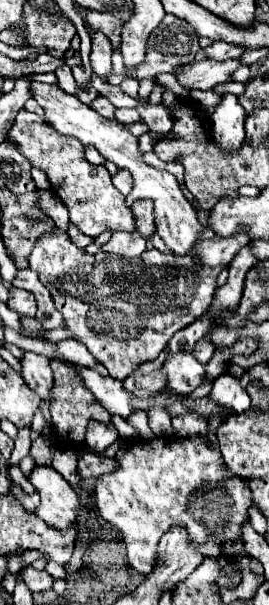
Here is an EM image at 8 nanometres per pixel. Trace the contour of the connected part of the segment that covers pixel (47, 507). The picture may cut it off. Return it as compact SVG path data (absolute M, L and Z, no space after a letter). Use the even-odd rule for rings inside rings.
M36 466L28 482L40 494L36 514L50 526L66 530L78 518L78 496L72 486L50 466Z

